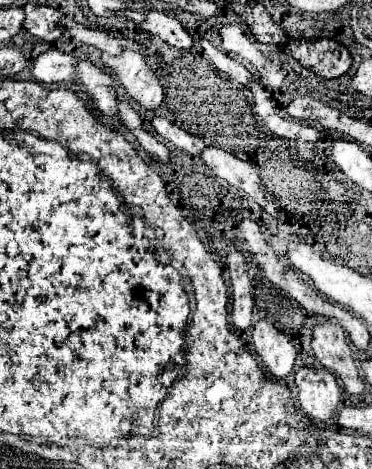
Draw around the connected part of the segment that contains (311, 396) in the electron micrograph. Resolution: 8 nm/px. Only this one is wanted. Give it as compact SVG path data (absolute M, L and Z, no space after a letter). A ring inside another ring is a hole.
M299 369L295 373L301 411L319 421L329 421L341 401L341 389L327 369Z

